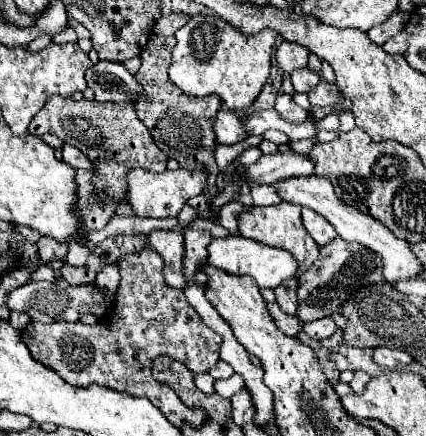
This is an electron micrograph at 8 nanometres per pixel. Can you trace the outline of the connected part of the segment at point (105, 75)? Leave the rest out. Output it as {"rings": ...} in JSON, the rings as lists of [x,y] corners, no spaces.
{"rings":[[[100,63],[92,65],[86,71],[88,87],[94,91],[94,99],[104,101],[132,101],[136,103],[142,97],[142,87],[134,75],[122,63],[108,63],[106,69]]]}

